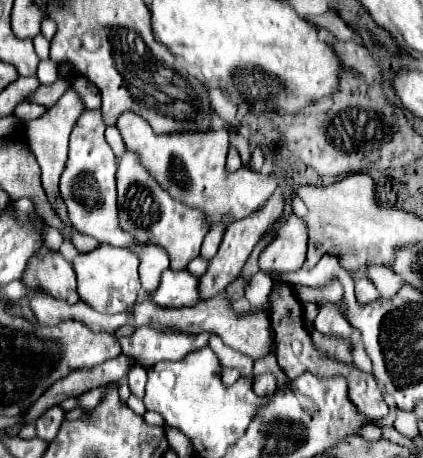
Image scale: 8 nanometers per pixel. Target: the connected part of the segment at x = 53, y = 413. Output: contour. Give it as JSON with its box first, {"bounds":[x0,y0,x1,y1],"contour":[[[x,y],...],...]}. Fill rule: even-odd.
{"bounds":[36,406,64,442],"contour":[[[54,406],[52,410],[48,410],[44,416],[40,416],[36,420],[36,430],[38,430],[38,438],[52,442],[60,430],[64,422],[64,410],[60,406]]]}

